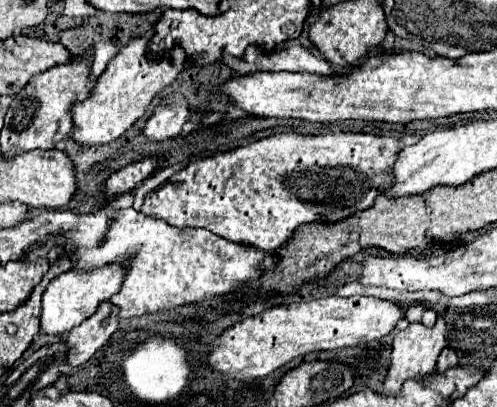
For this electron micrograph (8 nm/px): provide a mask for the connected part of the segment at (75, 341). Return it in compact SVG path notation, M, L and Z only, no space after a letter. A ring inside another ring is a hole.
M112 305L112 313L104 315L104 313L94 313L88 321L84 321L82 325L74 327L68 333L68 363L70 365L82 365L86 363L110 337L112 333L118 329L120 323L120 315L118 307Z

